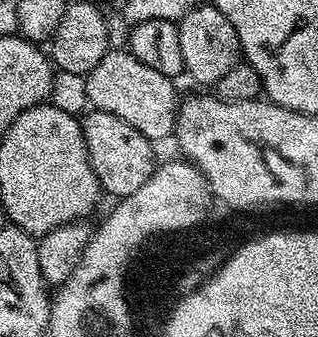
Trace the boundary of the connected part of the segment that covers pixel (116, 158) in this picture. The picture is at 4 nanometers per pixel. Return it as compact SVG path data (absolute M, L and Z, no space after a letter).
M91 110L87 119L81 120L84 141L88 149L88 157L92 169L98 178L98 186L113 197L125 197L136 193L148 177L152 177L156 166L154 159L155 144L144 137L128 121L120 121L120 117L112 117L112 113Z

